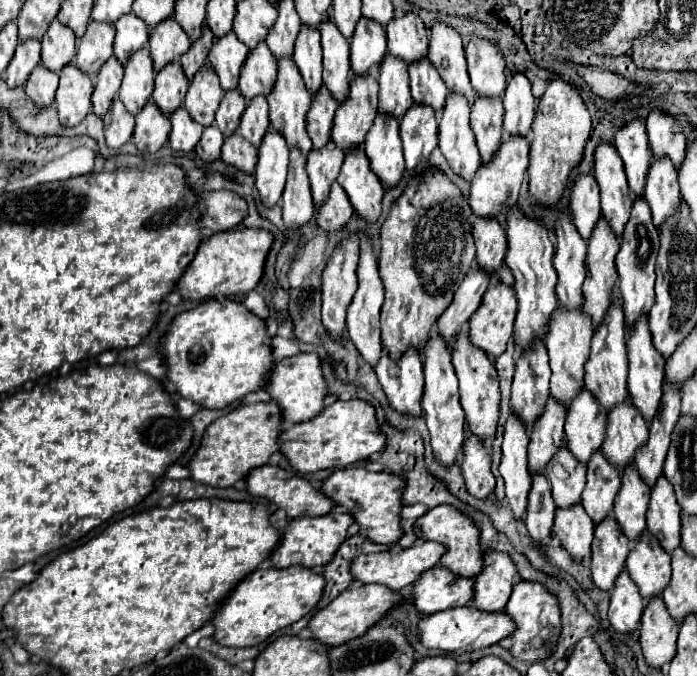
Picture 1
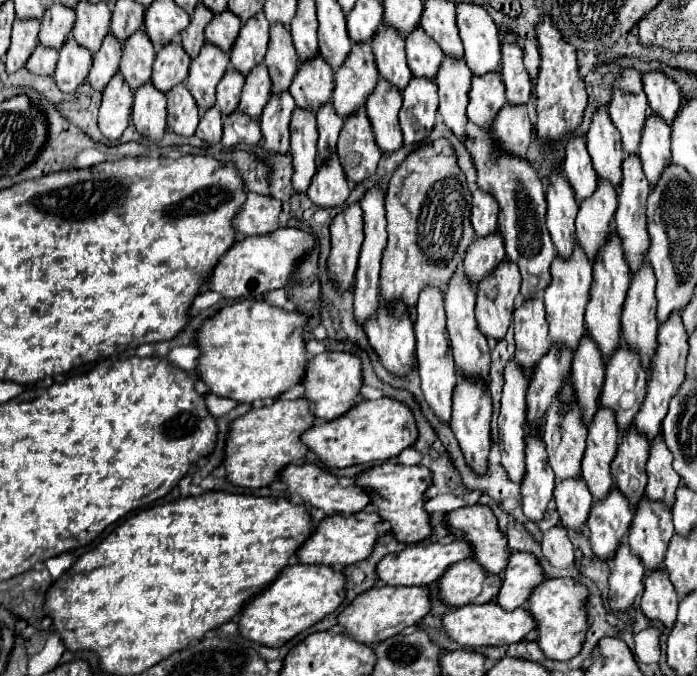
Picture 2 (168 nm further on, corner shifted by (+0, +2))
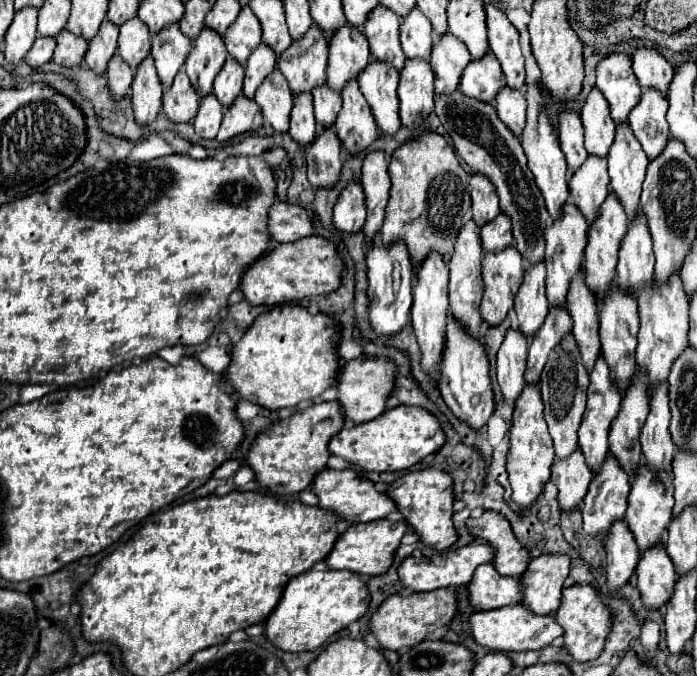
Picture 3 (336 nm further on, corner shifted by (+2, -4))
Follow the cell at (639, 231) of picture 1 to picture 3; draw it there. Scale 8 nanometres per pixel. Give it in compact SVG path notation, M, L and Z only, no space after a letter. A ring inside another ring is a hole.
M618 124L614 144L608 152L608 170L612 180L612 190L626 208L628 220L636 218L642 182L648 166L648 156L644 154L634 132L628 124Z

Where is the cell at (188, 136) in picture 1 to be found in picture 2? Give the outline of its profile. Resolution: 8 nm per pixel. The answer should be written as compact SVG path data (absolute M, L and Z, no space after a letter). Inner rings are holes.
M184 84L172 88L168 96L168 128L180 136L194 136L198 128L198 108Z

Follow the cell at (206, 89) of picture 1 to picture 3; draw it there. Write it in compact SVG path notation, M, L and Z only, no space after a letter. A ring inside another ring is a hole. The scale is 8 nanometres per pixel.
M202 28L198 38L192 40L192 50L184 62L184 70L194 80L196 92L202 96L212 92L212 82L228 58L224 40L210 28Z

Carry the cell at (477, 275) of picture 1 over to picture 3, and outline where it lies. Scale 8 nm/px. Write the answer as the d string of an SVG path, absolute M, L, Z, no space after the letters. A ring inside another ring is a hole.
M500 212L494 220L486 222L480 230L484 252L498 252L512 244L512 222L510 216Z

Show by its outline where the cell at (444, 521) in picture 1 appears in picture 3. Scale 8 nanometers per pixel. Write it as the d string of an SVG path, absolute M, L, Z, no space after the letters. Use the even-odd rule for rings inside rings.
M486 510L480 518L470 518L468 530L476 538L484 538L496 548L494 568L502 576L522 576L526 572L530 552L518 542L510 522L500 512Z

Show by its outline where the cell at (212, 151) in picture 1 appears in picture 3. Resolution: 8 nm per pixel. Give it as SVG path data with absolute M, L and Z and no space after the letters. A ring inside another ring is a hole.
M206 94L200 98L200 108L194 116L194 128L200 138L216 138L220 122L222 122L222 104L214 94Z

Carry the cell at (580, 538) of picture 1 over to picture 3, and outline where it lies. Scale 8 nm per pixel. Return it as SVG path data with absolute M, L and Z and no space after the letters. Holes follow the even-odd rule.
M574 450L564 460L556 460L552 464L552 476L550 480L558 486L558 502L562 510L574 510L580 506L582 498L588 492L588 484L592 480L594 472L584 460L582 450Z

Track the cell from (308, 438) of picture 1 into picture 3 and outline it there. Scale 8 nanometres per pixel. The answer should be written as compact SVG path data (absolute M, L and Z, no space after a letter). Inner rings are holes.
M396 406L376 418L374 422L356 424L352 428L344 428L336 434L328 448L332 454L346 458L352 466L362 468L366 472L400 472L410 466L422 462L426 456L440 450L446 442L446 434L434 414L420 406Z

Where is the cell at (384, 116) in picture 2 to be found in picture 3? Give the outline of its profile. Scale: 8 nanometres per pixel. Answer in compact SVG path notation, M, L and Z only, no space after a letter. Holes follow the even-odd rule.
M374 60L358 74L358 84L366 102L372 108L378 128L384 134L394 134L400 128L396 94L398 70L394 70L394 66L386 62Z

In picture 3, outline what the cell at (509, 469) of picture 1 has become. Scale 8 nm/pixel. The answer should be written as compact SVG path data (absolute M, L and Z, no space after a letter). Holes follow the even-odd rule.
M510 328L498 350L498 384L504 400L514 404L524 388L528 338L518 328Z

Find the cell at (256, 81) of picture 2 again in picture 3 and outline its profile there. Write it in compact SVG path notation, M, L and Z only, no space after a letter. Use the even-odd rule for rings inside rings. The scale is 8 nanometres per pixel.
M260 44L246 62L246 78L244 78L244 90L242 94L248 98L254 98L256 88L262 84L262 80L276 68L276 52L268 44Z

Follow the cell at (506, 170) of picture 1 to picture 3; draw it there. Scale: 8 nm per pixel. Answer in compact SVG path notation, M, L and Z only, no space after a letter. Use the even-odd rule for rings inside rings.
M502 86L498 98L494 98L498 116L502 122L516 134L522 134L522 126L526 124L526 98L522 90L514 90L510 86Z

